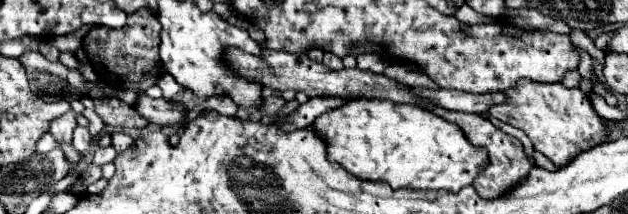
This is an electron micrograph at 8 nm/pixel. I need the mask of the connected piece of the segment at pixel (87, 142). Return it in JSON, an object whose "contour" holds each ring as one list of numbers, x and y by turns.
{"contour":[[76,127,76,131,74,131,74,147,76,147,80,153,92,151,94,139,92,139,92,135,90,135,90,131,88,131,86,127]]}

